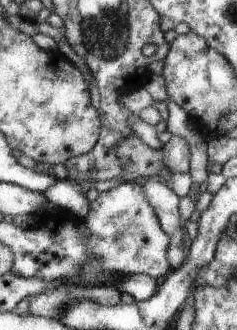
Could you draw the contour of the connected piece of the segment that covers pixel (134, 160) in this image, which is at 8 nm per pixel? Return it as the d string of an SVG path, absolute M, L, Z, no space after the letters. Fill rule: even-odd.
M135 133L119 139L115 152L122 166L119 177L126 182L137 176L157 175L165 167L162 152L149 147Z

